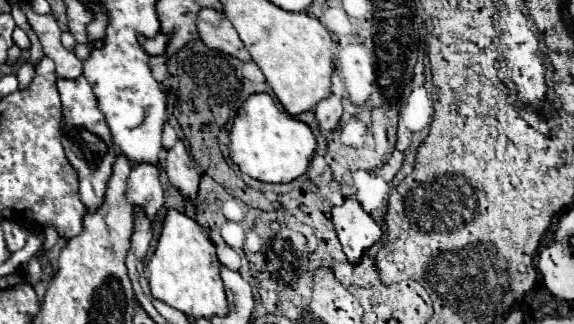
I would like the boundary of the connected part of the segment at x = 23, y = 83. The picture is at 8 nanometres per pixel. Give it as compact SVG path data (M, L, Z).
M26 62L26 64L20 68L20 72L18 72L18 84L20 84L18 88L24 90L24 88L30 84L32 76L34 76L34 66L32 66L30 62Z

